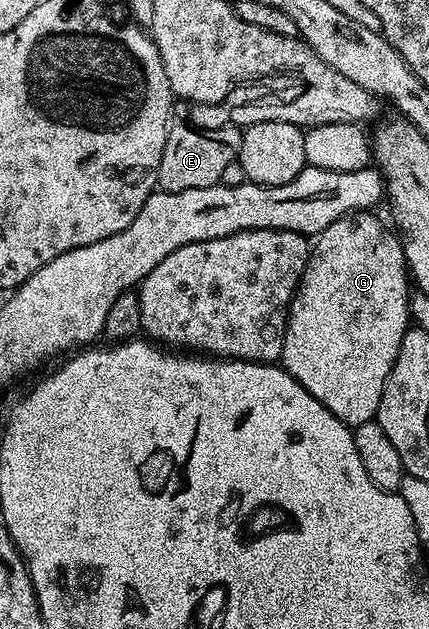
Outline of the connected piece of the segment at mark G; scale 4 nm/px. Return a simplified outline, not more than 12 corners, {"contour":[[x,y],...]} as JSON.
{"contour":[[370,210],[318,233],[280,361],[375,419],[411,327],[402,242]]}

